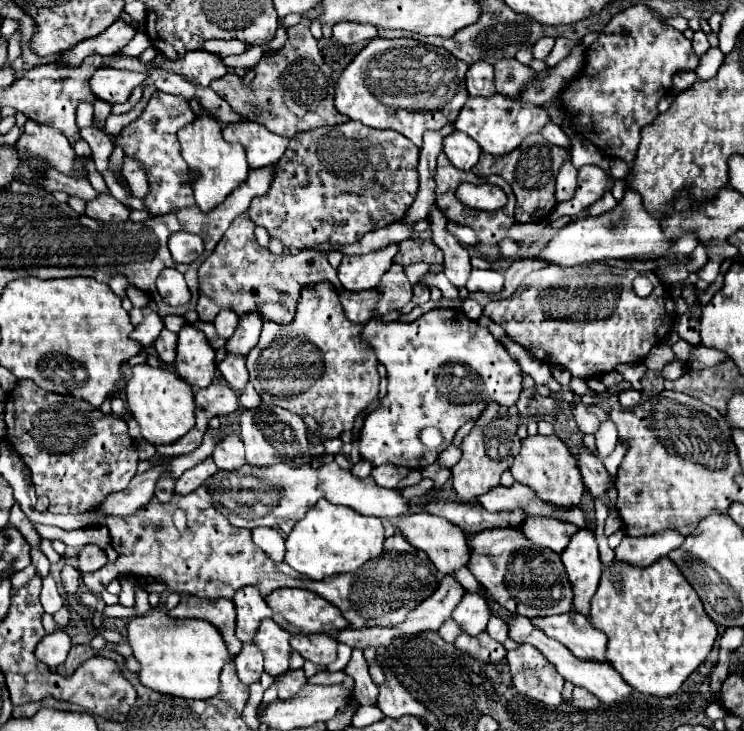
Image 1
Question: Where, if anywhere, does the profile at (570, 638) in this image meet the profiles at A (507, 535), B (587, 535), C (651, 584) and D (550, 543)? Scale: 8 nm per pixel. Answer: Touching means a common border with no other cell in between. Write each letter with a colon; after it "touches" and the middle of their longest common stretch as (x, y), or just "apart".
A: touches (552, 615)
B: touches (579, 613)
C: touches (605, 636)
D: apart

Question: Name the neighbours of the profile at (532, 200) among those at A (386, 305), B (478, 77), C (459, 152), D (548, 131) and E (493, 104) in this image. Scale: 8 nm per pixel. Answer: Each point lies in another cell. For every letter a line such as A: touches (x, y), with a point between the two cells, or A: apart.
A: apart
B: apart
C: touches (477, 161)
D: touches (550, 142)
E: touches (513, 149)

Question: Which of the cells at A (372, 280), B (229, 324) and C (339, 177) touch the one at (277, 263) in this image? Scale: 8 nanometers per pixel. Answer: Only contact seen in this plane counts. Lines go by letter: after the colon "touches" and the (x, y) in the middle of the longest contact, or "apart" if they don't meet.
A: touches (337, 276)
B: touches (232, 309)
C: touches (250, 219)

